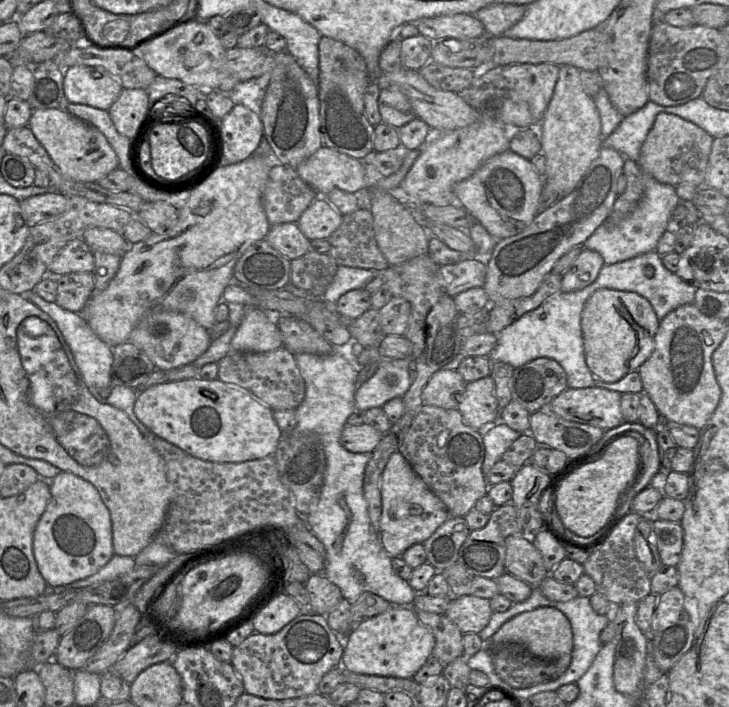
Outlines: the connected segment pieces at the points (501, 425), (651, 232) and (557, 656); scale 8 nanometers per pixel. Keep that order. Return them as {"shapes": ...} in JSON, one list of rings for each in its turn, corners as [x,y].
{"shapes":[[[[501,420],[496,421],[483,431],[482,438],[485,455],[482,471],[486,476],[495,463],[502,459],[502,455],[511,444],[521,436],[521,432],[511,429]]],[[[645,174],[645,186],[644,186],[644,194],[642,196],[642,199],[640,200],[640,202],[638,203],[637,207],[633,210],[633,212],[627,216],[625,219],[623,219],[618,225],[607,225],[606,224],[606,220],[596,229],[596,231],[584,242],[583,247],[595,252],[598,252],[603,260],[604,263],[606,265],[609,264],[614,264],[614,263],[618,263],[618,262],[622,262],[628,259],[631,259],[633,257],[636,257],[638,255],[650,252],[650,251],[654,251],[657,247],[658,241],[660,240],[661,236],[664,234],[664,232],[668,229],[674,229],[670,227],[670,219],[671,219],[671,215],[673,210],[676,208],[676,206],[678,205],[683,205],[686,208],[688,208],[688,213],[685,216],[685,218],[683,219],[681,225],[689,225],[689,226],[695,226],[696,224],[698,224],[701,220],[702,220],[702,216],[699,213],[698,209],[696,208],[696,206],[694,205],[694,203],[692,201],[687,201],[687,200],[682,200],[680,199],[677,194],[676,194],[676,189],[675,187],[668,185],[668,184],[662,184],[660,182],[658,182],[656,179],[654,179],[653,177],[651,177],[648,174]]],[[[542,606],[522,612],[506,621],[485,644],[489,649],[502,644],[519,644],[533,656],[552,660],[556,665],[556,677],[560,677],[571,663],[573,634],[565,614],[555,607]]]]}

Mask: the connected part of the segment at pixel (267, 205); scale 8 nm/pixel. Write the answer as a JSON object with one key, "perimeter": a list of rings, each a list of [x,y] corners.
{"perimeter":[[[275,163],[268,174],[261,203],[270,226],[297,223],[318,193],[288,165]]]}

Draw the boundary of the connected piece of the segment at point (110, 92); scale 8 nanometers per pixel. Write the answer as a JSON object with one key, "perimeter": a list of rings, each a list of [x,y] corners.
{"perimeter":[[[101,66],[64,69],[63,90],[69,103],[109,110],[122,91],[121,83]]]}

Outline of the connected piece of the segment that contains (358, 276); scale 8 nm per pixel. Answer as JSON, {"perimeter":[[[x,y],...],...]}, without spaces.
{"perimeter":[[[338,266],[333,281],[322,294],[322,299],[336,303],[346,292],[364,288],[378,274],[380,273],[370,269]]]}

